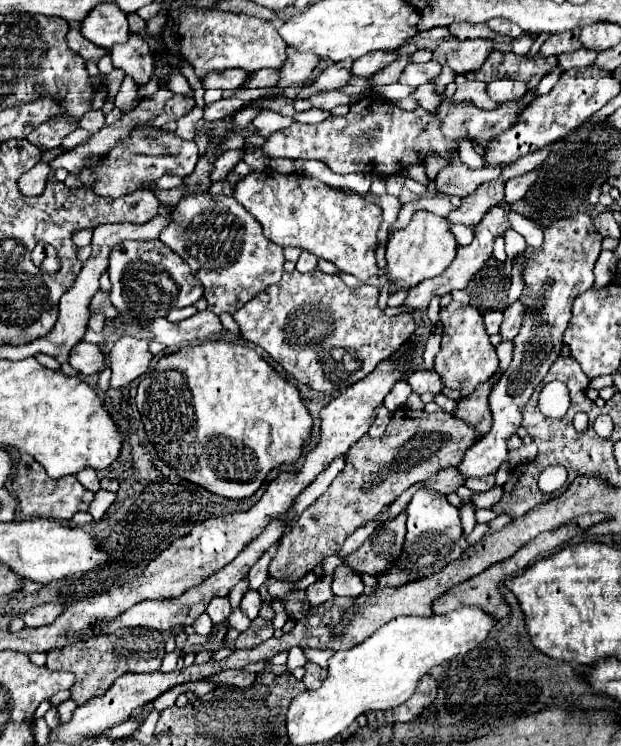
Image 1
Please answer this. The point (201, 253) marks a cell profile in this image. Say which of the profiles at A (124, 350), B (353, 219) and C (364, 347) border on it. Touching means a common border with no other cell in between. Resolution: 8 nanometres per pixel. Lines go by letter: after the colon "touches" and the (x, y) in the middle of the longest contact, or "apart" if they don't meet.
A: apart
B: touches (257, 222)
C: touches (260, 291)

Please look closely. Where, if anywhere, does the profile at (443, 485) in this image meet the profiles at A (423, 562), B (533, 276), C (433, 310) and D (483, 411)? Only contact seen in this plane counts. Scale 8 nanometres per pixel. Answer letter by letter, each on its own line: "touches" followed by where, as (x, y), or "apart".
A: touches (433, 489)
B: touches (462, 472)
C: apart
D: apart

